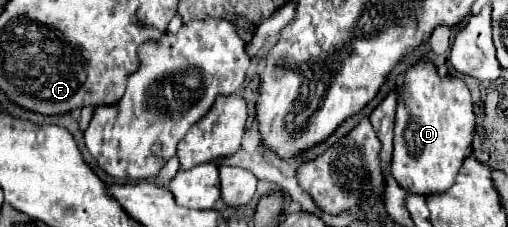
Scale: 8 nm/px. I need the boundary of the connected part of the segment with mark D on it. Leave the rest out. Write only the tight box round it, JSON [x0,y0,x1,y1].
[393,58,475,196]

